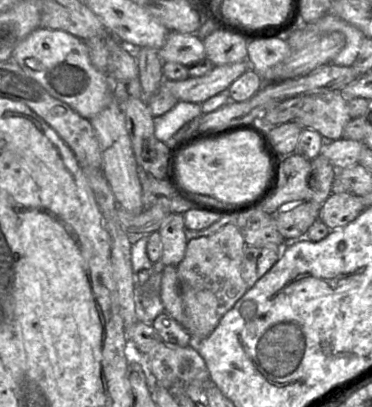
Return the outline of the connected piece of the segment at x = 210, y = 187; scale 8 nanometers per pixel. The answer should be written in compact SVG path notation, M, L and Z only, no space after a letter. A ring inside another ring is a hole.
M240 130L183 146L176 154L174 180L184 192L207 197L218 206L241 206L257 197L270 176L269 158L256 133Z

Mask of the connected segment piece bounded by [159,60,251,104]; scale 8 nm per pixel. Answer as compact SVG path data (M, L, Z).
M247 60L229 65L215 66L209 73L182 81L164 79L159 89L168 90L180 102L202 104L206 100L226 91L241 75L247 72Z

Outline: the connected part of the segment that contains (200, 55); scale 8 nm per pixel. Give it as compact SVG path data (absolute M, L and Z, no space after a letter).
M170 32L159 51L163 62L179 63L186 67L207 58L203 42L195 34Z

